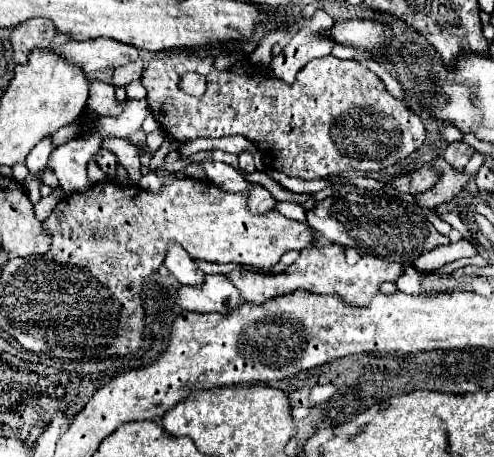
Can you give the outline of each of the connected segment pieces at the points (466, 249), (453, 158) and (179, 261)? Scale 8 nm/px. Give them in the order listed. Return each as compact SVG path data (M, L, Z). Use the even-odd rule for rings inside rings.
M459 239L457 243L435 247L433 251L417 257L413 261L413 267L417 271L433 271L433 269L441 269L443 265L447 265L451 261L457 261L463 257L473 257L473 255L477 255L477 249L469 241Z
M455 141L455 143L449 143L449 147L447 147L445 153L443 153L443 159L445 159L449 165L453 165L455 169L463 169L463 167L469 163L469 159L471 159L473 153L475 153L473 147L469 147L469 145L463 143L463 141Z
M175 241L167 245L167 255L165 255L165 267L175 275L175 279L181 285L201 285L205 281L205 273L197 269L197 265L189 259L189 253Z

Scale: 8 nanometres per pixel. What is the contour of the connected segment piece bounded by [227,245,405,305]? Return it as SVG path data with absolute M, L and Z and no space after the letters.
M307 247L301 251L299 259L287 267L287 271L277 273L277 275L257 275L249 273L243 269L231 271L227 277L229 281L239 289L245 301L249 303L265 303L269 297L285 295L295 289L305 289L313 293L331 293L331 295L341 295L345 303L349 305L367 305L371 295L379 291L379 283L383 281L395 281L403 273L405 265L401 263L389 263L373 255L363 255L357 265L347 265L345 261L345 251L343 247Z

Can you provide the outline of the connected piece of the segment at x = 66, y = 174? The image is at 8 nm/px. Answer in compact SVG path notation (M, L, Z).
M77 135L65 145L59 145L47 163L47 169L51 169L61 189L69 193L81 193L91 187L91 181L87 179L87 161L101 149L101 139L97 135Z

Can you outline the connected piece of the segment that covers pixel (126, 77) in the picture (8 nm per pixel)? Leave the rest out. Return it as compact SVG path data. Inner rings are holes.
M137 59L133 63L127 63L127 65L119 67L119 69L115 69L115 73L113 73L113 85L115 87L129 85L131 81L139 79L141 73L143 73L143 61L141 59Z

